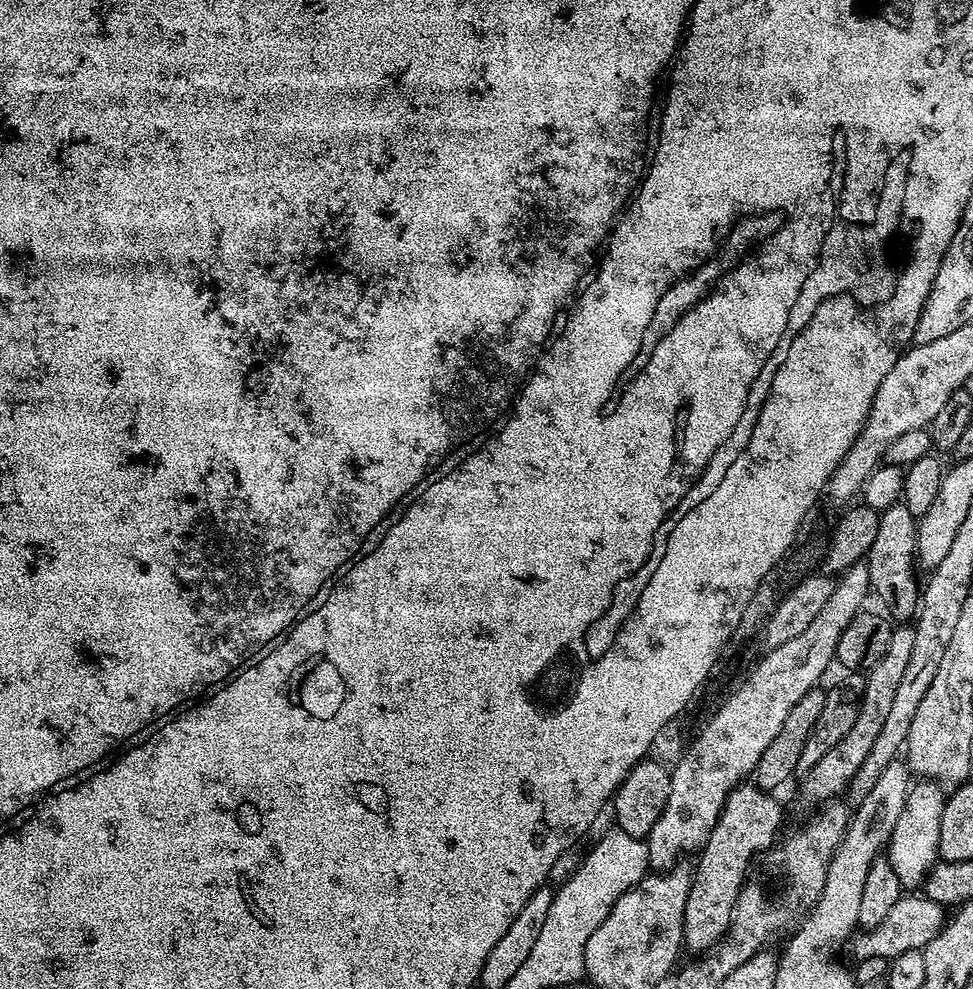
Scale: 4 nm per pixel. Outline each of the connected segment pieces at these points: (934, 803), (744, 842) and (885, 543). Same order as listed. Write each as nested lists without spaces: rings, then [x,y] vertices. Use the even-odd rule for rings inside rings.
[[[919,779],[908,790],[906,806],[894,826],[894,833],[886,845],[886,859],[898,875],[901,889],[916,890],[921,887],[932,865],[939,859],[938,837],[941,830],[940,816],[944,809],[945,791],[932,780]]]
[[[745,782],[729,794],[724,803],[722,814],[710,830],[710,838],[706,838],[703,848],[698,853],[696,868],[692,872],[690,894],[686,898],[686,914],[684,915],[684,948],[692,954],[703,954],[723,940],[732,924],[734,906],[738,902],[738,894],[750,871],[750,865],[759,857],[761,852],[777,843],[776,831],[780,828],[780,804],[777,797],[770,792],[764,792],[755,783]]]
[[[903,502],[891,504],[885,512],[880,513],[878,534],[874,538],[874,546],[870,546],[866,557],[870,582],[872,583],[871,591],[875,595],[877,592],[882,599],[892,603],[893,613],[891,612],[891,615],[900,622],[911,621],[917,615],[921,599],[922,584],[920,580],[916,581],[916,572],[918,573],[917,523],[918,518],[914,514],[910,514],[910,510]]]

